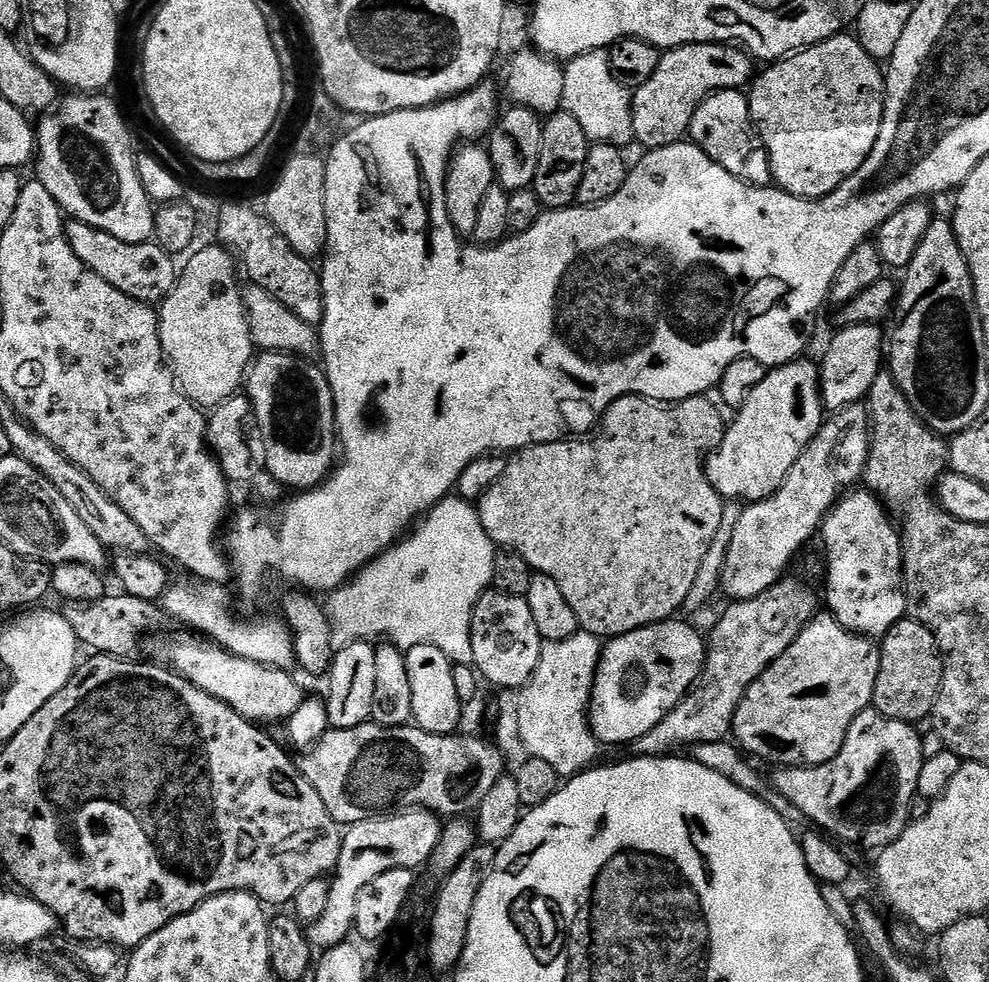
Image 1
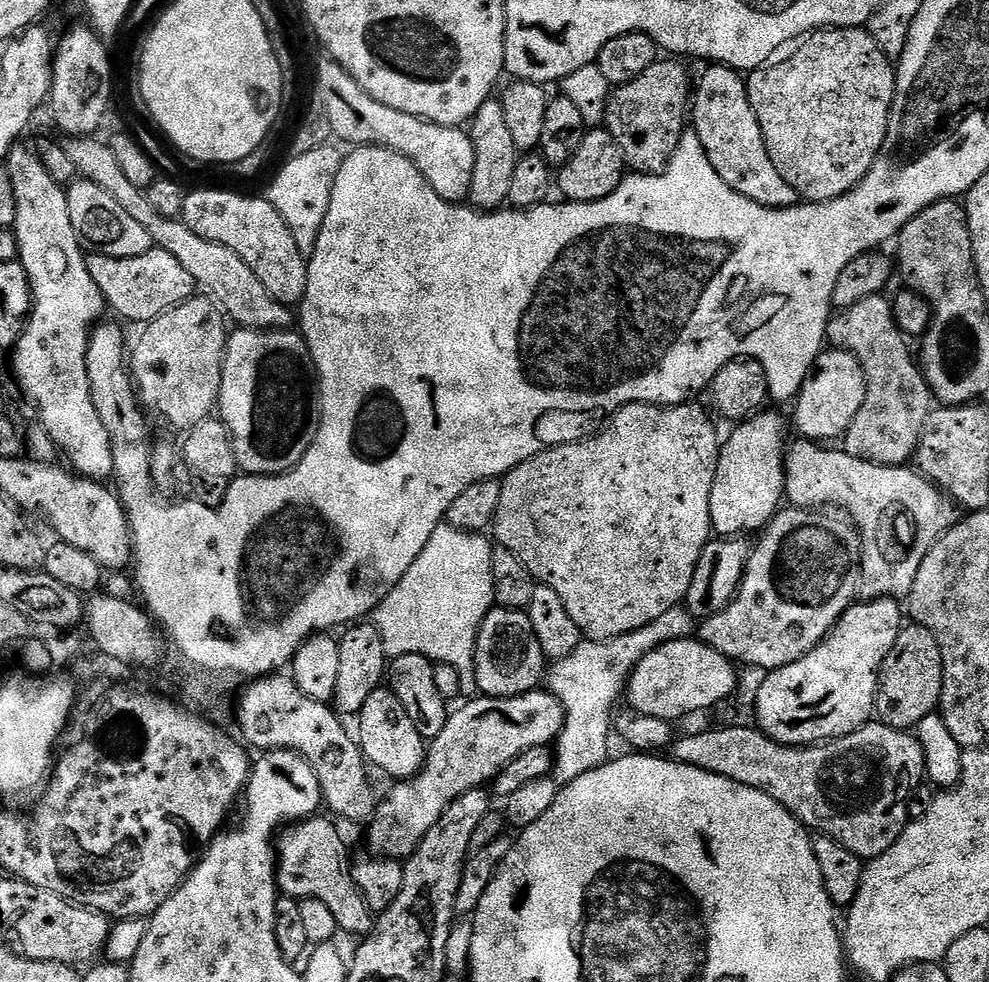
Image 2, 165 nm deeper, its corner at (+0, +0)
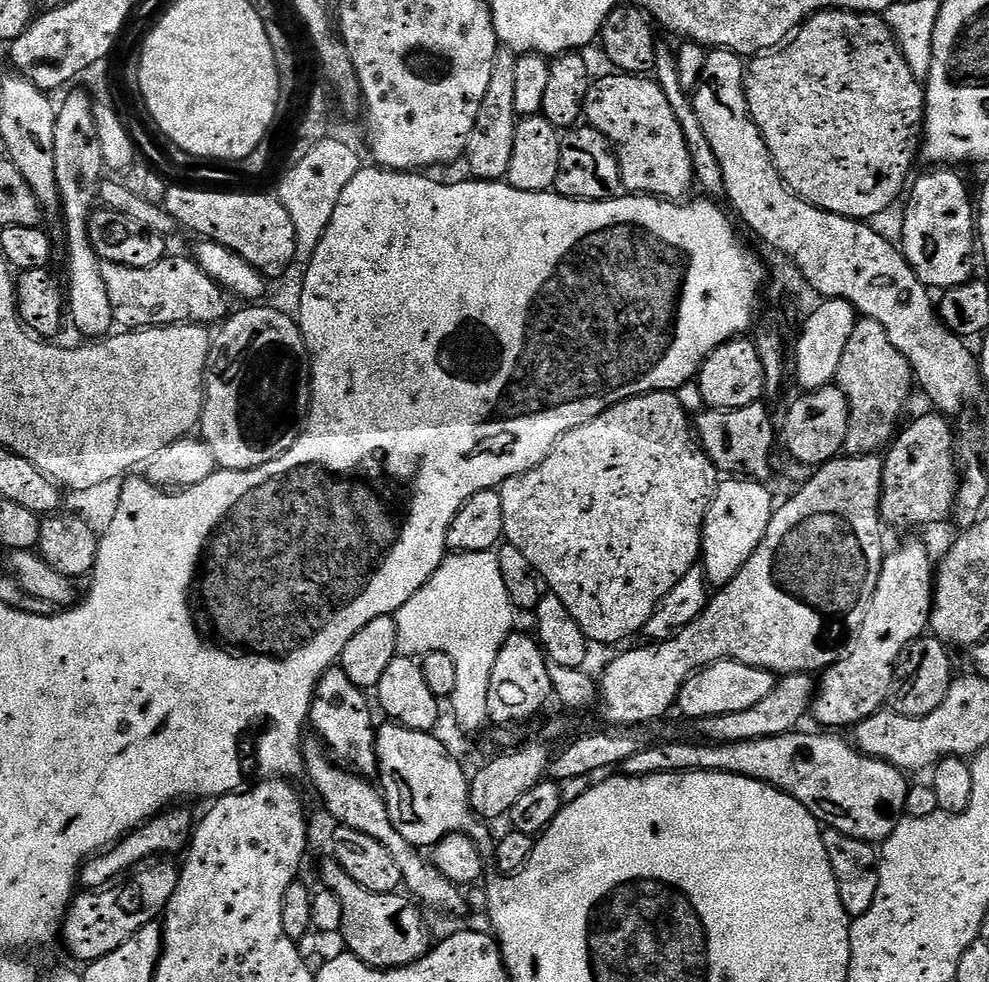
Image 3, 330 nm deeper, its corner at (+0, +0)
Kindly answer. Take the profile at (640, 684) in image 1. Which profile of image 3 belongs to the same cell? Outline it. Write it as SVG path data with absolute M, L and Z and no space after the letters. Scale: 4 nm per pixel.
M717 660L707 668L701 668L692 673L680 688L678 708L688 716L693 716L696 722L705 716L733 713L734 710L746 710L754 706L754 702L764 698L770 690L774 690L777 677L765 668L746 666L737 660Z

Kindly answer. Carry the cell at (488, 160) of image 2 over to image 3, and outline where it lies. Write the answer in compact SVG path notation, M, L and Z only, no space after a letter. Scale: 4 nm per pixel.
M501 47L496 54L496 61L492 63L490 86L486 89L486 98L482 98L482 106L478 110L478 118L474 122L474 130L470 130L470 142L466 146L464 156L468 160L468 168L473 177L478 180L503 181L510 170L510 157L514 155L514 134L518 117L514 106L514 66L517 53L510 48Z

